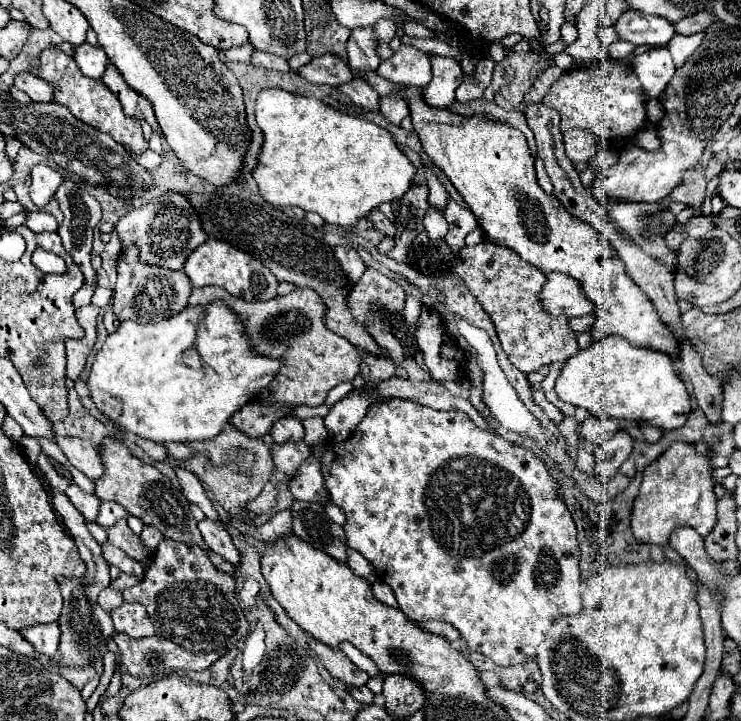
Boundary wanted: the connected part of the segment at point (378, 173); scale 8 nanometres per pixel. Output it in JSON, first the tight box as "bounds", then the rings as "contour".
{"bounds":[251,89,415,227],"contour":[[[265,89],[257,97],[255,121],[263,131],[263,145],[251,175],[259,187],[259,195],[271,205],[301,207],[303,211],[315,211],[329,225],[351,227],[377,205],[401,199],[409,185],[413,185],[415,167],[389,131],[371,121],[341,113],[319,99],[299,97],[283,89]]]}

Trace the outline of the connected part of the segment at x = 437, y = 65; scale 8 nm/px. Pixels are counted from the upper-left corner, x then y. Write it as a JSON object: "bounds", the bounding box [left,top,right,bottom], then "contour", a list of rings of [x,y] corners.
{"bounds":[421,55,463,109],"contour":[[[435,55],[431,59],[431,71],[433,71],[433,79],[421,91],[421,97],[427,101],[429,107],[449,109],[453,105],[453,101],[455,101],[455,89],[463,81],[461,65],[453,57]]]}

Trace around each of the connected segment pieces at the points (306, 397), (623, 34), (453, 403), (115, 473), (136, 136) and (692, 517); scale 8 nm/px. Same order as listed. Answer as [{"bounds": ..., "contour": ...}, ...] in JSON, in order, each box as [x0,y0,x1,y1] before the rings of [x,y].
[{"bounds":[189,287,359,407],"contour":[[[201,287],[193,289],[189,297],[191,307],[211,305],[211,301],[223,301],[237,315],[241,315],[247,337],[251,339],[251,347],[259,351],[259,355],[267,355],[273,359],[281,359],[283,367],[279,375],[271,381],[267,391],[261,391],[255,401],[261,405],[279,405],[287,403],[287,407],[297,405],[321,405],[327,399],[327,393],[343,381],[353,381],[359,373],[359,351],[345,337],[339,337],[325,325],[325,307],[319,301],[319,295],[311,289],[295,289],[289,295],[275,297],[271,301],[249,303],[245,299],[235,299],[227,295],[221,287]]]},{"bounds":[615,11,675,47],"contour":[[[625,11],[615,23],[615,31],[623,41],[653,47],[665,47],[675,35],[673,23],[667,19],[659,19],[657,15],[645,17],[639,11]]]},{"bounds":[377,379,491,431],"contour":[[[387,379],[381,385],[377,385],[379,397],[389,399],[389,397],[399,397],[399,399],[409,399],[409,401],[417,401],[421,405],[429,405],[435,409],[455,409],[455,411],[463,411],[467,413],[481,429],[491,431],[491,427],[487,425],[485,417],[481,417],[475,407],[469,403],[469,399],[463,397],[453,397],[441,383],[437,381],[409,381],[409,379]]]},{"bounds":[95,439,235,571],"contour":[[[105,439],[103,441],[103,449],[101,449],[101,459],[105,465],[105,475],[101,479],[95,481],[95,489],[97,489],[97,497],[101,501],[115,501],[117,505],[121,505],[123,509],[129,511],[129,515],[139,517],[145,525],[153,525],[157,527],[165,539],[175,539],[181,543],[199,543],[199,547],[203,547],[203,551],[207,551],[209,559],[213,561],[213,565],[221,571],[235,571],[221,555],[213,553],[207,543],[203,541],[201,531],[197,529],[197,521],[189,509],[189,501],[183,499],[181,491],[177,491],[173,485],[167,483],[167,477],[159,473],[159,469],[155,469],[149,463],[139,461],[137,457],[131,455],[131,451],[115,439]]]},{"bounds":[37,47,149,155],"contour":[[[49,47],[39,55],[37,77],[41,77],[43,81],[47,81],[53,87],[55,101],[59,105],[65,105],[79,121],[83,121],[103,133],[109,133],[117,143],[121,143],[123,147],[129,147],[129,151],[135,155],[141,155],[147,151],[149,143],[145,141],[145,137],[141,133],[139,121],[125,117],[123,107],[119,107],[119,99],[115,99],[115,93],[111,93],[111,89],[101,79],[85,77],[79,71],[79,67],[75,65],[75,61],[69,55],[65,55],[59,47]]]},{"bounds":[631,441,717,545],"contour":[[[675,441],[645,473],[639,495],[633,503],[631,529],[641,545],[669,545],[669,535],[677,527],[693,527],[701,537],[707,537],[717,523],[717,497],[713,493],[713,467],[709,455],[697,451],[695,445]]]}]

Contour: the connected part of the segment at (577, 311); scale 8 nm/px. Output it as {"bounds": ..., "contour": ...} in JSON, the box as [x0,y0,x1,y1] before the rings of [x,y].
{"bounds":[539,275,593,317],"contour":[[[545,275],[539,301],[549,315],[579,317],[593,313],[593,303],[587,301],[581,285],[567,275]]]}

